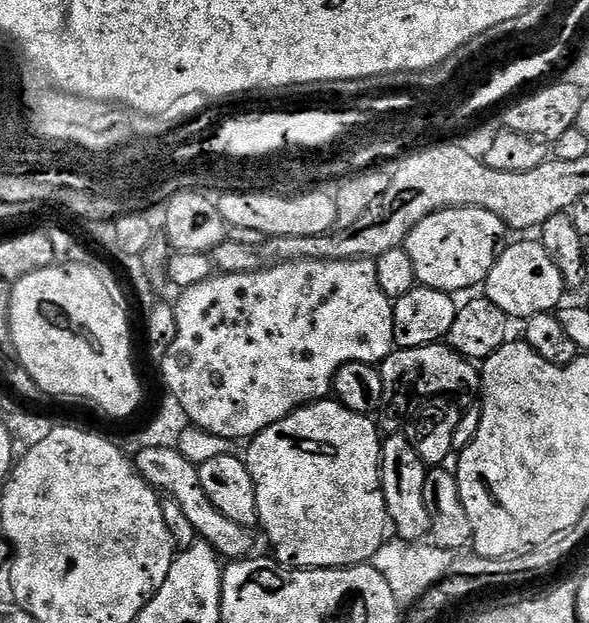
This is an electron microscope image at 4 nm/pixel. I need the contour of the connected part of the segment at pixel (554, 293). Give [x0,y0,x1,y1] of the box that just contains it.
[483,238,567,322]

